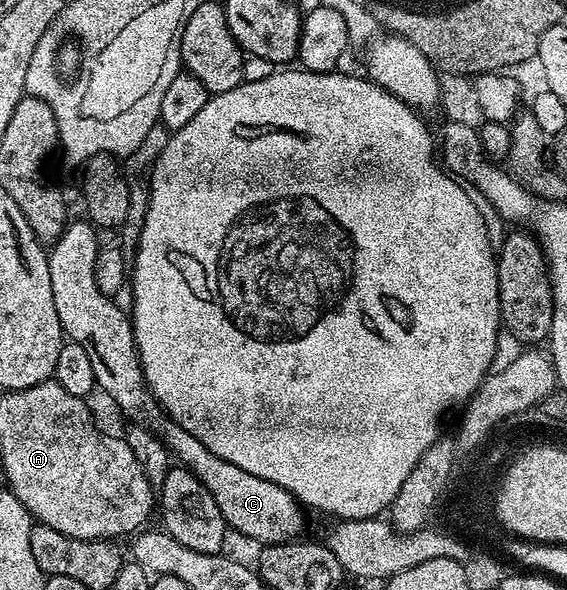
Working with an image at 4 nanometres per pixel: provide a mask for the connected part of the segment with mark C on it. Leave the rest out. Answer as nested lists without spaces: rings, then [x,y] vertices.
[[[69,220],[68,224],[64,226],[64,233],[51,246],[48,266],[50,267],[50,283],[54,291],[54,311],[58,311],[58,319],[64,328],[67,340],[74,344],[80,344],[89,355],[99,391],[101,389],[129,417],[129,422],[139,423],[154,434],[168,449],[169,454],[204,484],[206,491],[210,491],[210,495],[214,495],[214,503],[218,503],[218,511],[222,511],[222,519],[229,530],[237,529],[242,536],[257,541],[257,546],[260,547],[281,545],[287,541],[297,540],[303,534],[300,532],[304,529],[305,510],[292,493],[278,487],[278,483],[258,479],[254,475],[250,475],[250,471],[242,471],[242,467],[234,467],[234,463],[226,463],[226,459],[214,455],[214,451],[210,451],[205,445],[198,443],[198,439],[194,439],[194,435],[190,435],[190,431],[186,431],[177,421],[172,420],[160,408],[159,401],[148,390],[148,384],[144,378],[144,368],[136,350],[136,336],[132,330],[129,314],[119,310],[115,306],[113,298],[98,291],[98,283],[96,282],[98,244],[96,245],[95,232],[97,233],[97,230],[87,220]]]

